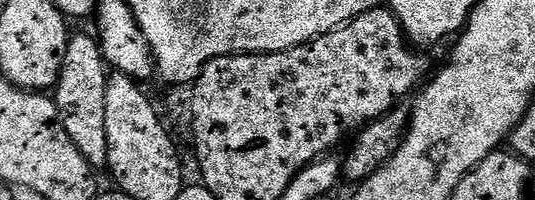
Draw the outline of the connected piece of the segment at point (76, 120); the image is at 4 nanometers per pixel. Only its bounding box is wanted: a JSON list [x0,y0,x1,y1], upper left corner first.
[52,35,108,169]

